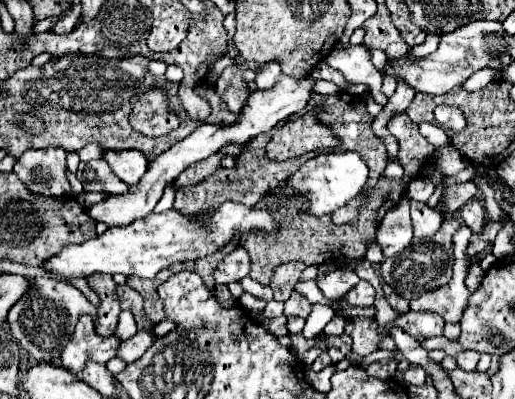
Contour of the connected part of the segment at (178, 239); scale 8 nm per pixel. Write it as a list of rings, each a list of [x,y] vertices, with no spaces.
[[[224,202],[224,206],[220,206],[218,210],[212,210],[212,214],[206,214],[198,220],[190,220],[188,216],[178,214],[176,210],[166,210],[162,214],[148,214],[148,218],[142,218],[140,222],[132,222],[132,226],[122,226],[122,228],[112,228],[106,230],[100,236],[94,236],[92,240],[86,240],[82,244],[70,244],[64,246],[56,256],[50,256],[42,268],[46,272],[58,274],[62,278],[90,278],[92,274],[118,274],[122,272],[124,276],[140,276],[140,278],[154,278],[158,274],[158,270],[174,264],[174,262],[184,262],[184,260],[196,260],[202,256],[208,256],[212,252],[216,252],[216,248],[226,246],[238,232],[246,232],[246,230],[254,230],[254,228],[262,228],[266,232],[276,230],[276,220],[270,216],[268,208],[258,202],[252,208],[240,206],[236,202]]]

